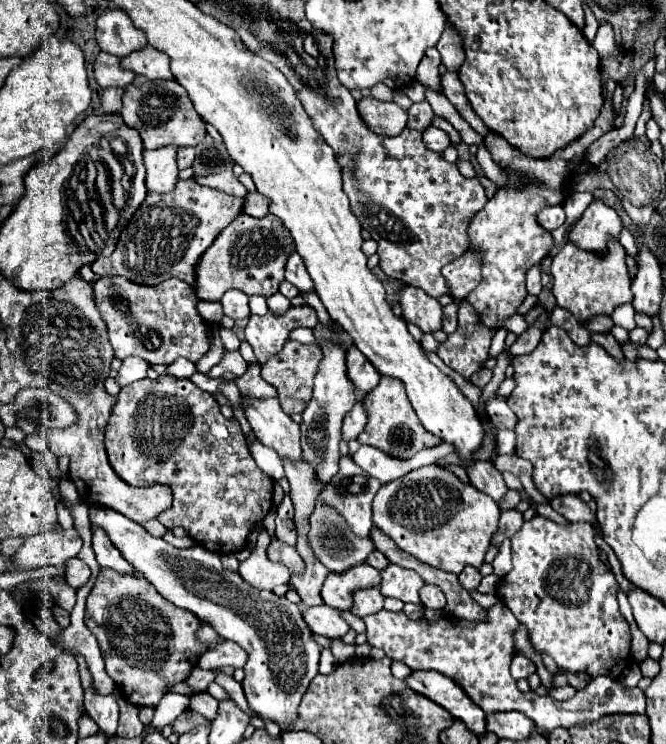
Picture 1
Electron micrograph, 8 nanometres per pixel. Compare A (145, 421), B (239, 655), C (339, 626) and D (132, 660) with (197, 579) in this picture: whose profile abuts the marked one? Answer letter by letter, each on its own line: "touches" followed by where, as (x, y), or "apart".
A: touches (208, 549)
B: touches (240, 646)
C: touches (304, 620)
D: touches (167, 598)

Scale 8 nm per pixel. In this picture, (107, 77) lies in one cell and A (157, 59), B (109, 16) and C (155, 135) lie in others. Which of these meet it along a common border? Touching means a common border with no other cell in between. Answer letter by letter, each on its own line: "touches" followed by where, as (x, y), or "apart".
A: touches (124, 67)
B: touches (110, 53)
C: touches (131, 82)

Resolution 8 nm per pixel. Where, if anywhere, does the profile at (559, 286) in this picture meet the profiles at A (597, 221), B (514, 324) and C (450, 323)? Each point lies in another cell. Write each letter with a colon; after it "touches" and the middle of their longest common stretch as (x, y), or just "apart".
A: touches (593, 250)
B: apart
C: apart

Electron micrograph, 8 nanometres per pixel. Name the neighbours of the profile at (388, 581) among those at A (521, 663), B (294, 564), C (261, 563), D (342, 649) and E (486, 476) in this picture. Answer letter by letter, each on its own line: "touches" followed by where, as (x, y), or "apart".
A: apart
B: apart
C: apart
D: apart
E: apart

